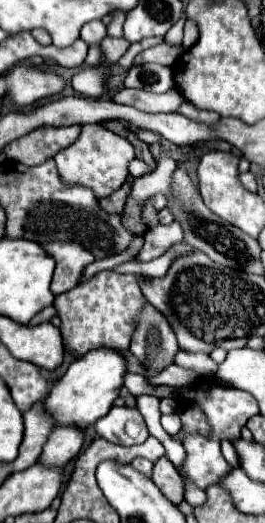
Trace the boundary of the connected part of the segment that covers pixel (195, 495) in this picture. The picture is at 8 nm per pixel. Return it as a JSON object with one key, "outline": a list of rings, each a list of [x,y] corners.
{"outline":[[[182,477],[184,481],[184,495],[186,495],[186,501],[196,507],[196,505],[202,505],[206,501],[206,493],[202,489],[198,489],[188,477]]]}

